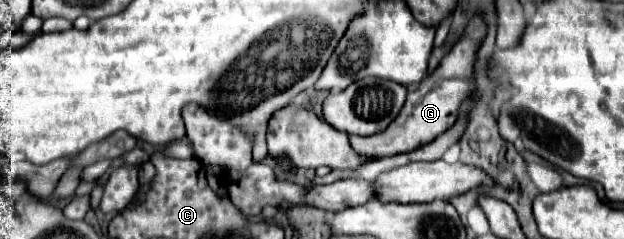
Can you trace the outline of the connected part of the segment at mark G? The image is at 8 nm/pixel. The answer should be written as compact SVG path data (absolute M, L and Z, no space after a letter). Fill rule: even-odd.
M474 16L462 38L454 44L454 48L442 58L440 66L428 74L420 86L408 94L408 100L404 108L400 110L398 118L384 130L372 136L350 136L350 144L358 154L364 154L368 158L384 158L384 156L396 156L402 152L412 152L428 142L432 142L436 136L446 132L454 122L458 120L460 106L462 102L474 92L476 82L474 82L474 64L476 64L476 52L486 36L486 22L480 16Z

